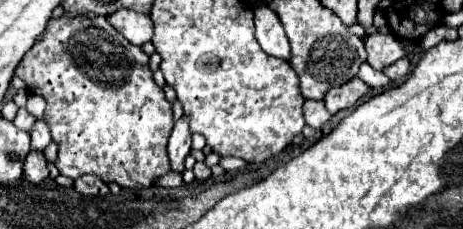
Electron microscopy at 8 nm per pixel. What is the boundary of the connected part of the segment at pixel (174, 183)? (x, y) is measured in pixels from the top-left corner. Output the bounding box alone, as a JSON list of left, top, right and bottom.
[154,173,182,187]

